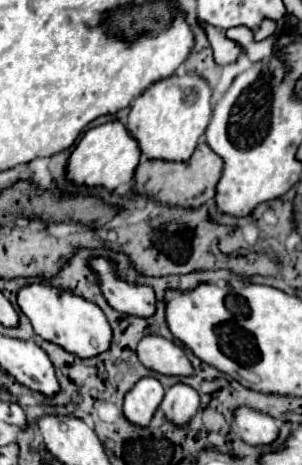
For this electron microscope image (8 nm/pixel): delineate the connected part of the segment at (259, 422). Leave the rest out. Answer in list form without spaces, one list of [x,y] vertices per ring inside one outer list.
[[[238,406],[234,410],[234,432],[248,444],[260,446],[270,444],[278,436],[276,420],[264,412],[258,412],[250,406]]]

